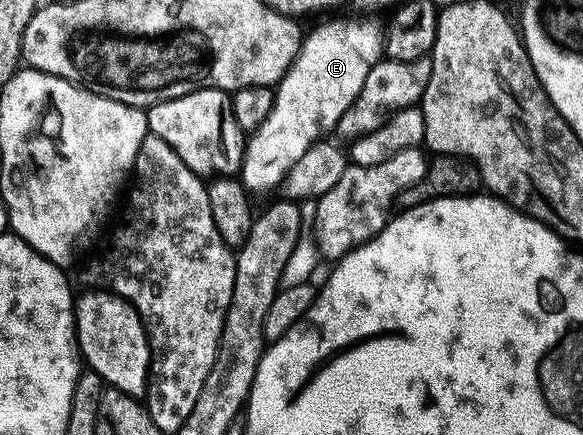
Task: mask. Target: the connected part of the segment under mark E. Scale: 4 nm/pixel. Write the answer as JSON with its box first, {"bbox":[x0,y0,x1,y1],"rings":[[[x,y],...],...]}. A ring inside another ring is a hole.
{"bbox":[241,21,385,190],"rings":[[[327,21],[304,36],[295,64],[288,69],[286,79],[278,82],[275,89],[275,105],[265,123],[250,134],[246,142],[241,180],[248,190],[271,189],[274,185],[276,188],[282,182],[288,167],[301,159],[301,155],[305,155],[311,145],[334,130],[341,115],[345,115],[345,111],[361,91],[365,75],[369,75],[375,62],[380,60],[384,49],[385,33],[383,29],[379,30],[375,21]]]}

